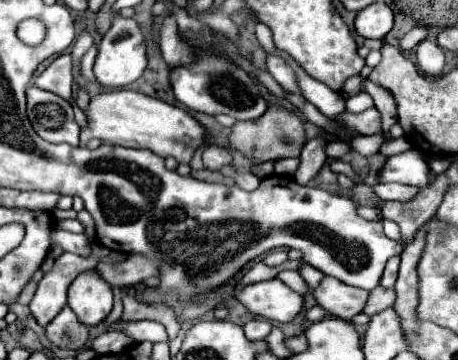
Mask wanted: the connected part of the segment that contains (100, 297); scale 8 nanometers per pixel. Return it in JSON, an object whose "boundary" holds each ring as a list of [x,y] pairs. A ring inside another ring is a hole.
{"boundary":[[[97,269],[79,273],[69,285],[69,307],[87,327],[103,321],[113,307],[113,287],[97,275]]]}

